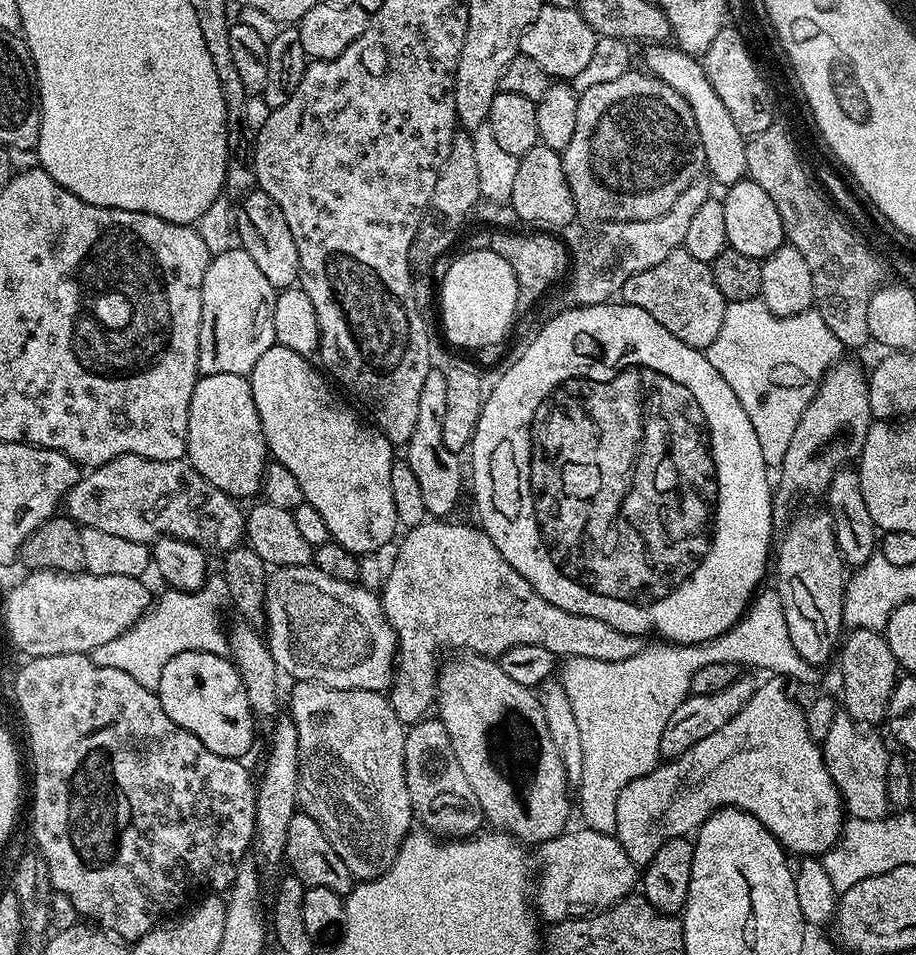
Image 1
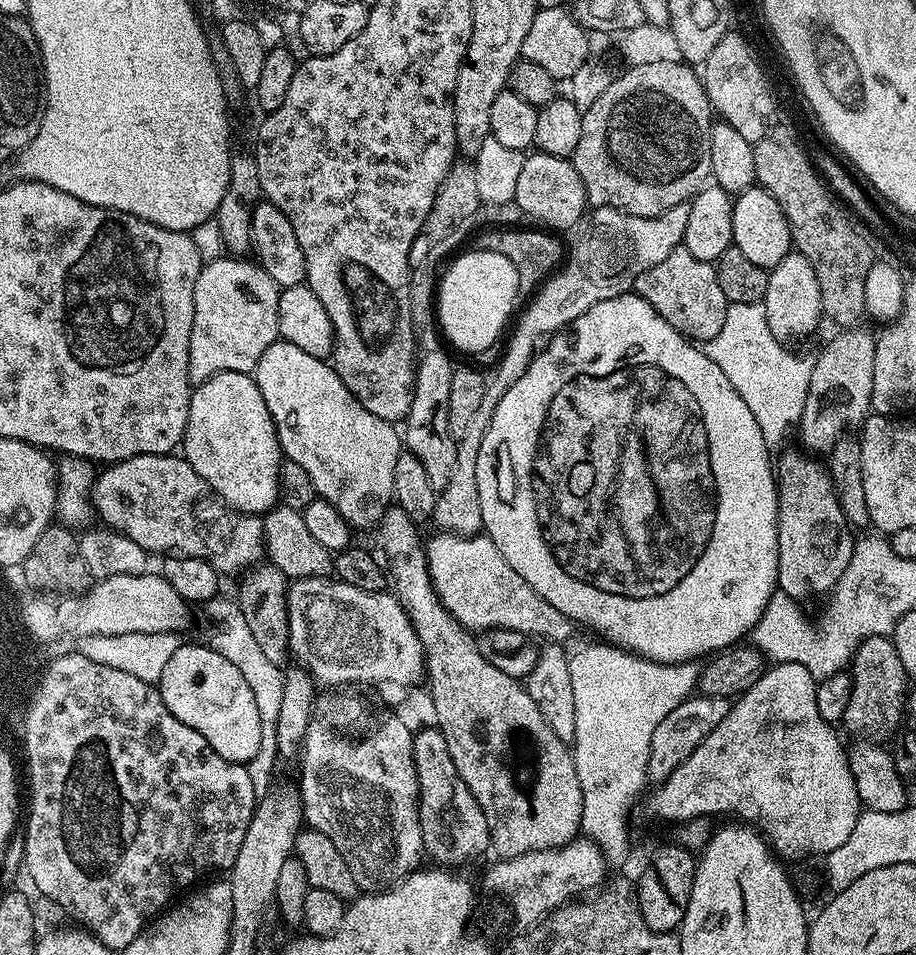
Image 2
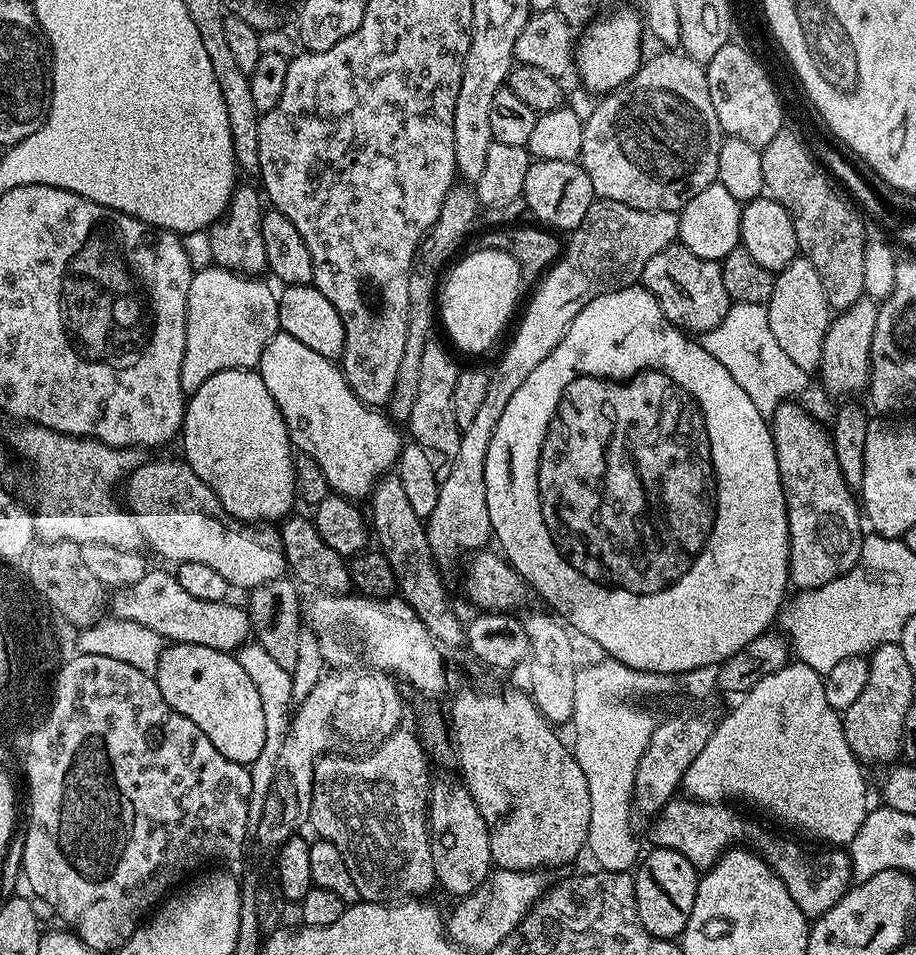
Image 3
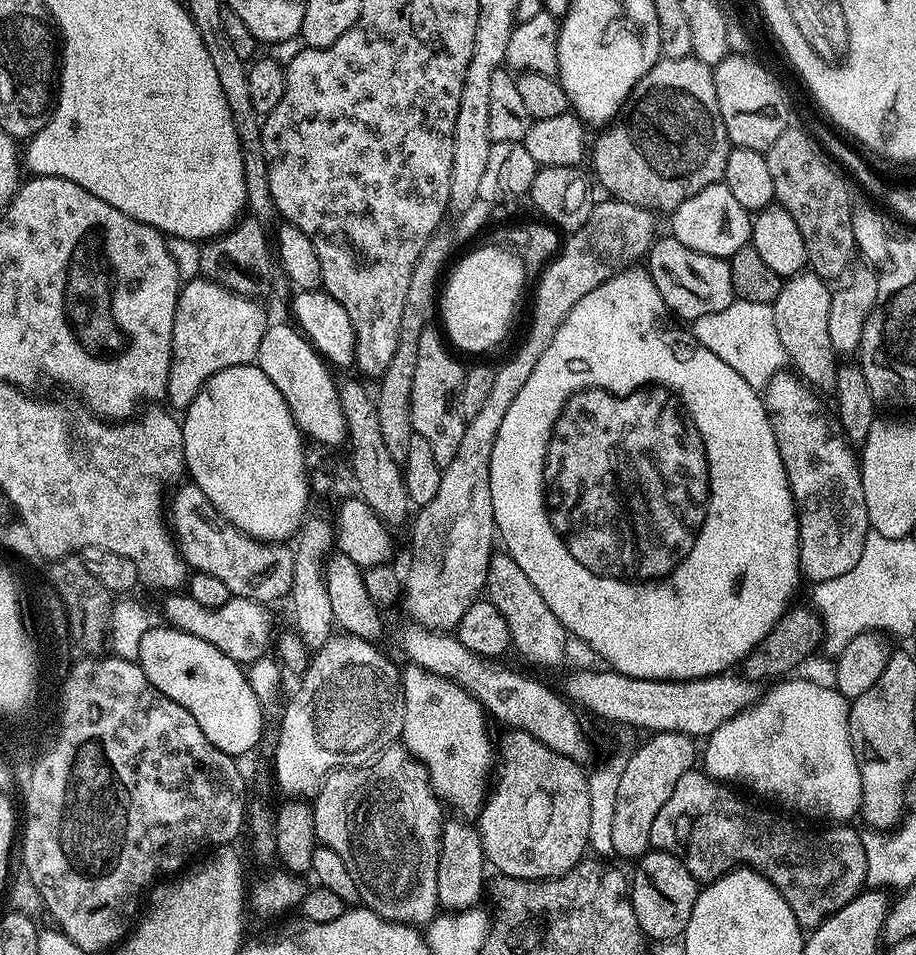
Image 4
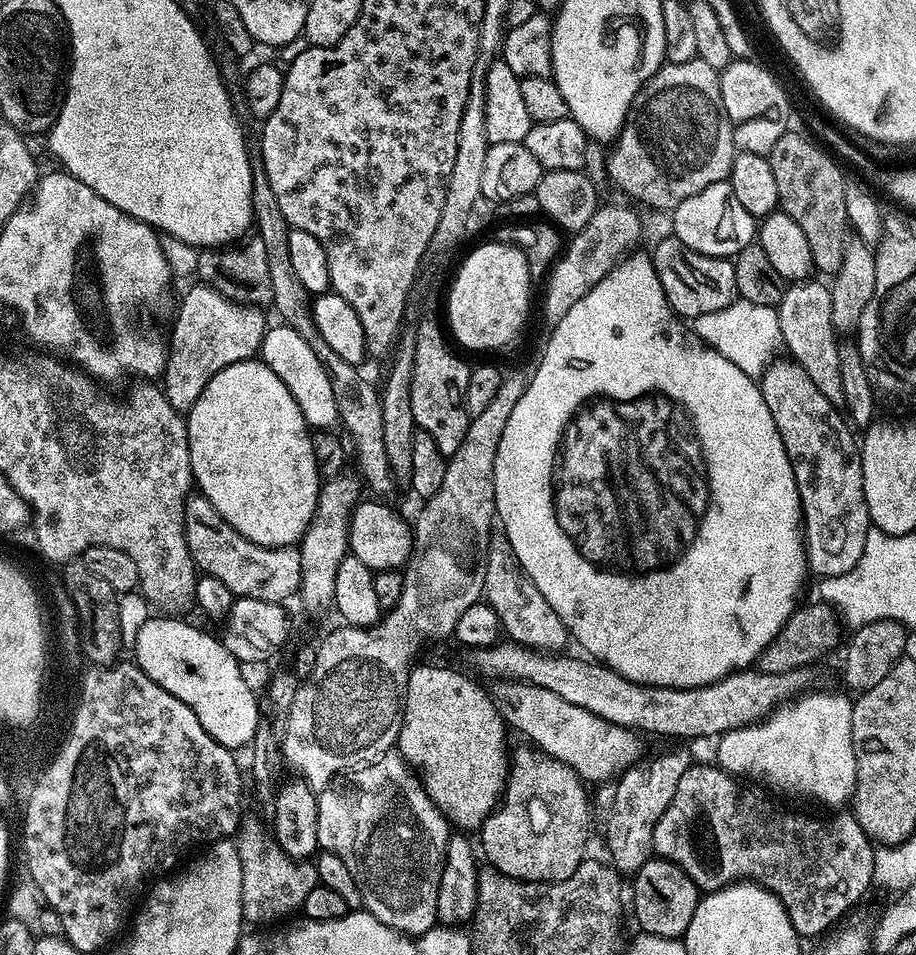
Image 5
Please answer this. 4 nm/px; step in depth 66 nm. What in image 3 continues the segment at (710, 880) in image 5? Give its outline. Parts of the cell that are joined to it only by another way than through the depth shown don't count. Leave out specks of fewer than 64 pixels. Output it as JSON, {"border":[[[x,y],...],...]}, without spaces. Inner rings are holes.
{"border":[[[673,798],[660,809],[652,824],[652,844],[657,848],[673,848],[678,854],[690,858],[698,870],[707,870],[733,846],[747,846],[762,857],[778,874],[778,878],[790,890],[794,906],[802,914],[815,918],[826,914],[848,891],[853,883],[852,860],[847,851],[836,846],[821,847],[821,852],[811,852],[784,836],[775,836],[747,820],[740,812],[727,808],[728,804],[691,798]]]}

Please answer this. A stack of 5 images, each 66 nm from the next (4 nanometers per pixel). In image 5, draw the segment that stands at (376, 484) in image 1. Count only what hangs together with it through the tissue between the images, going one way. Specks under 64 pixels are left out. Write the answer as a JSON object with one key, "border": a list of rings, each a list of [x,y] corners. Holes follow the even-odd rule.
{"border":[[[277,322],[273,328],[271,325],[265,331],[258,356],[266,366],[270,366],[270,370],[274,370],[274,374],[278,374],[278,378],[282,380],[286,390],[298,404],[298,410],[303,414],[304,422],[309,429],[332,430],[337,427],[340,416],[338,406],[335,404],[334,391],[331,389],[330,378],[327,377],[322,362],[318,360],[309,343],[298,334],[298,331],[283,322]]]}

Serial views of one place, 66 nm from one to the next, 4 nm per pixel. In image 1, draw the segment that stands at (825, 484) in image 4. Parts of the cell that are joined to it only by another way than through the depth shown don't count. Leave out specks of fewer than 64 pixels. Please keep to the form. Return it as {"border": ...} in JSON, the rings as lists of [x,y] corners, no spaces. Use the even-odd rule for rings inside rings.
{"border":[[[820,510],[820,512],[804,512],[801,516],[793,515],[791,519],[787,521],[786,527],[788,529],[784,532],[784,541],[779,544],[774,552],[774,568],[776,564],[776,584],[774,584],[774,591],[782,598],[782,606],[784,607],[784,621],[786,622],[786,630],[790,630],[790,642],[794,642],[794,650],[800,655],[801,661],[808,666],[821,666],[828,659],[833,659],[834,653],[837,651],[838,643],[842,638],[842,631],[845,627],[844,622],[844,585],[846,583],[846,565],[844,559],[840,556],[838,550],[838,542],[836,541],[836,535],[834,534],[834,526],[832,525],[832,515],[826,510]]]}

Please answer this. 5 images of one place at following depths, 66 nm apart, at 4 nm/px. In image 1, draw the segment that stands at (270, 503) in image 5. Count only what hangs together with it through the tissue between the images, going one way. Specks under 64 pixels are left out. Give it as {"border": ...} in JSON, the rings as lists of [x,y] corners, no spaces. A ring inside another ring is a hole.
{"border":[[[210,374],[200,376],[194,386],[194,394],[190,398],[190,414],[188,415],[188,450],[187,463],[206,482],[218,486],[230,497],[252,496],[261,491],[264,482],[264,466],[269,459],[268,445],[264,442],[262,426],[258,418],[258,410],[254,406],[252,385],[248,376],[238,374]]]}

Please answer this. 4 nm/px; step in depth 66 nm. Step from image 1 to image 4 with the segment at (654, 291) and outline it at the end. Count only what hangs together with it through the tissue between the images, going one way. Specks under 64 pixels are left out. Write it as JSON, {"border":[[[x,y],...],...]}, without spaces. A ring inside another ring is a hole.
{"border":[[[671,234],[661,235],[648,251],[646,271],[648,277],[654,282],[654,286],[658,286],[658,294],[662,294],[662,302],[669,313],[681,321],[685,320],[684,322],[697,320],[706,314],[718,314],[718,310],[726,310],[726,306],[730,306],[734,299],[728,260],[722,256],[711,256],[702,254],[698,250],[690,250],[690,246],[682,246],[682,242],[678,242]]]}

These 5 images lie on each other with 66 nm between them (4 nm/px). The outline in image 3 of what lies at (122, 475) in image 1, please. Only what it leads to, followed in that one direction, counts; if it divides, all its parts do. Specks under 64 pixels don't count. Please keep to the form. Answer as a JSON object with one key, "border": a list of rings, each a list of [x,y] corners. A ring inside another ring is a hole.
{"border":[[[183,459],[152,460],[149,464],[148,461],[141,463],[139,468],[128,473],[123,488],[125,496],[123,499],[126,501],[128,511],[136,517],[141,537],[162,559],[174,560],[177,565],[200,562],[210,566],[215,573],[222,574],[233,589],[253,590],[285,575],[288,564],[287,558],[284,557],[279,531],[267,523],[240,520],[228,513],[220,505],[214,490],[209,484],[202,482],[202,478],[198,478],[198,474],[194,474],[192,467]]]}

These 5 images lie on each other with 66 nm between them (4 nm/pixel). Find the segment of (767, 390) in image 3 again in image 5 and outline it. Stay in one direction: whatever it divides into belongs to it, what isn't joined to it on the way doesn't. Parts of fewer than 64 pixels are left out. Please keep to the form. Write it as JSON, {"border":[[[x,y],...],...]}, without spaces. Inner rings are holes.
{"border":[[[735,299],[730,306],[722,310],[714,310],[710,314],[695,317],[694,331],[709,348],[713,348],[722,358],[734,362],[738,370],[747,376],[756,378],[772,362],[781,351],[780,323],[778,314],[773,306],[758,306],[754,302]]]}

